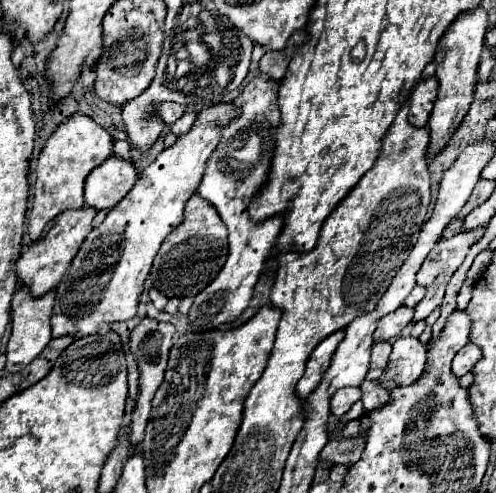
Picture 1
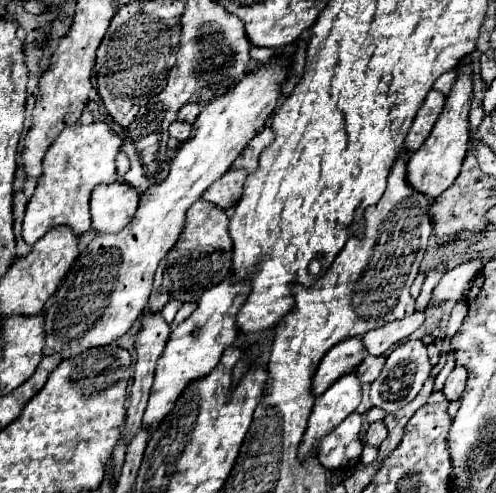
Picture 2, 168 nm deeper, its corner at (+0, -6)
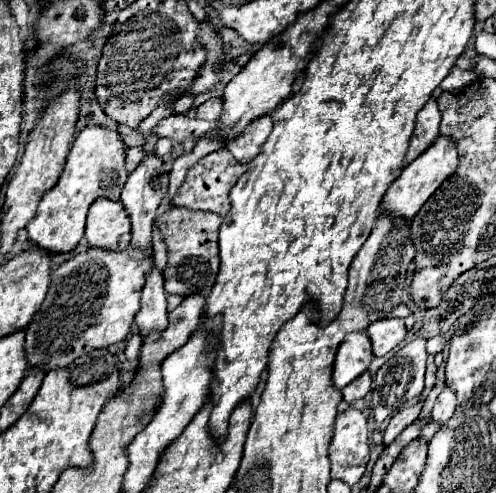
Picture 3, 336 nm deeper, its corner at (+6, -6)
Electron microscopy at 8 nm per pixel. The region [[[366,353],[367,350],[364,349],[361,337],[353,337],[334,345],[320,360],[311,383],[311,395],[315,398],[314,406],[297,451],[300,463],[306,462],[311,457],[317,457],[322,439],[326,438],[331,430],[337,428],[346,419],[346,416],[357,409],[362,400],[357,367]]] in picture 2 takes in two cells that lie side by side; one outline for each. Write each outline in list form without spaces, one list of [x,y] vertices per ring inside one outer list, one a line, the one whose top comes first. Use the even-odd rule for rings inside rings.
[[[361,337],[347,338],[330,348],[314,372],[311,383],[313,398],[322,395],[342,375],[357,369],[366,353]]]
[[[354,369],[342,375],[338,380],[335,380],[322,395],[318,395],[314,401],[314,406],[307,422],[307,428],[297,451],[300,463],[306,462],[311,457],[317,457],[322,439],[326,438],[331,430],[337,428],[346,419],[346,416],[355,412],[362,400],[362,389],[360,386],[361,382],[357,376],[357,369]]]

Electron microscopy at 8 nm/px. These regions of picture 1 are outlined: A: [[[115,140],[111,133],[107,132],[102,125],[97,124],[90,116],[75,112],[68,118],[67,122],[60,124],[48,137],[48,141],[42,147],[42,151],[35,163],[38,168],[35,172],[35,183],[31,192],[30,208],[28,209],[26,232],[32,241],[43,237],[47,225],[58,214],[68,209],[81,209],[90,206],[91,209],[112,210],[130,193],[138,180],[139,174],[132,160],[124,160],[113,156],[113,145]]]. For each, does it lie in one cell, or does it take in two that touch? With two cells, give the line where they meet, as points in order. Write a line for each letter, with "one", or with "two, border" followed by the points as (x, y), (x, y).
A: two, border (112, 155), (85, 178), (83, 185), (85, 204)

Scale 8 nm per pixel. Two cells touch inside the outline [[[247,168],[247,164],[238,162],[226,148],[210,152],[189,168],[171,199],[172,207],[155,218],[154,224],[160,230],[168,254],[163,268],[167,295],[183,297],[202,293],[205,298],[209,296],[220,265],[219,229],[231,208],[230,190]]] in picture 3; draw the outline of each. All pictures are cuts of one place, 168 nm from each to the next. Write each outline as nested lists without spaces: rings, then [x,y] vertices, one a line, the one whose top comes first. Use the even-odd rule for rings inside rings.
[[[226,148],[212,151],[189,168],[176,195],[171,199],[171,204],[196,211],[212,212],[224,219],[231,208],[230,190],[247,168],[247,164],[238,162]]]
[[[173,206],[155,218],[154,224],[167,248],[167,262],[163,268],[165,293],[189,296],[202,293],[209,296],[218,275],[219,229],[223,219],[212,212],[196,211]]]

